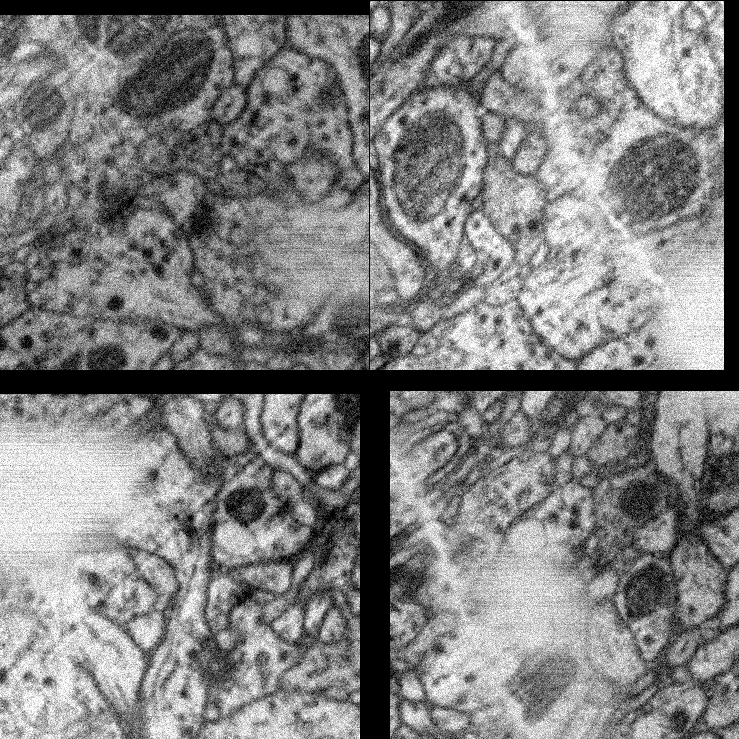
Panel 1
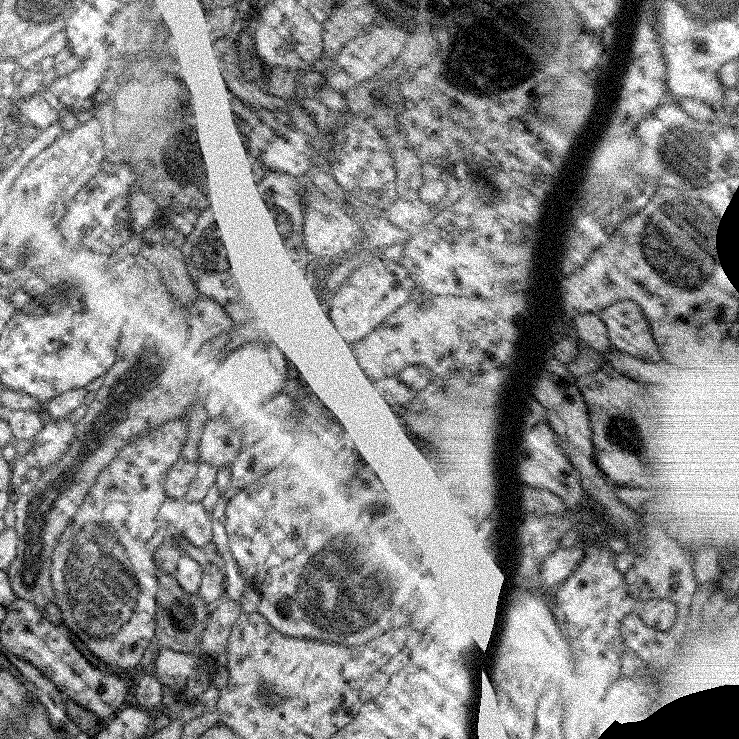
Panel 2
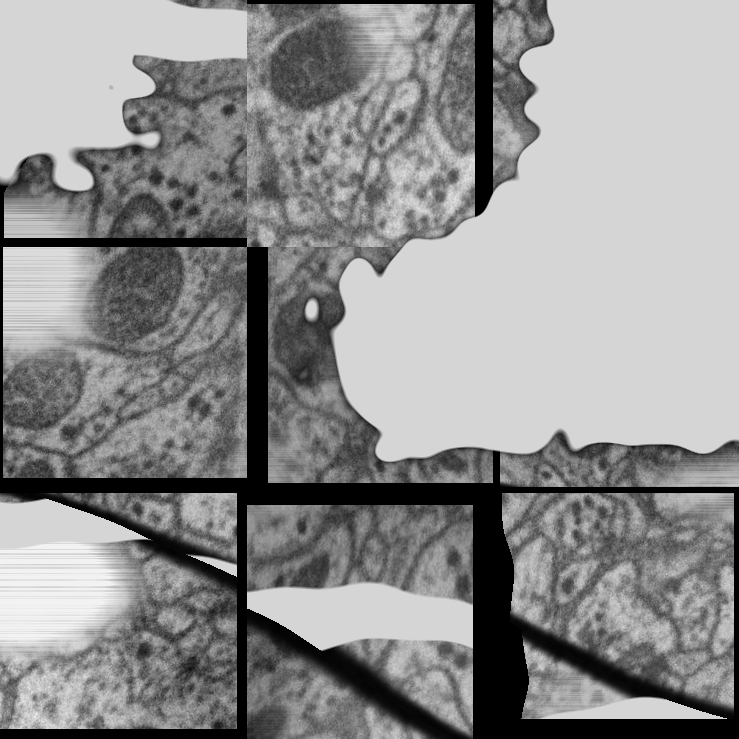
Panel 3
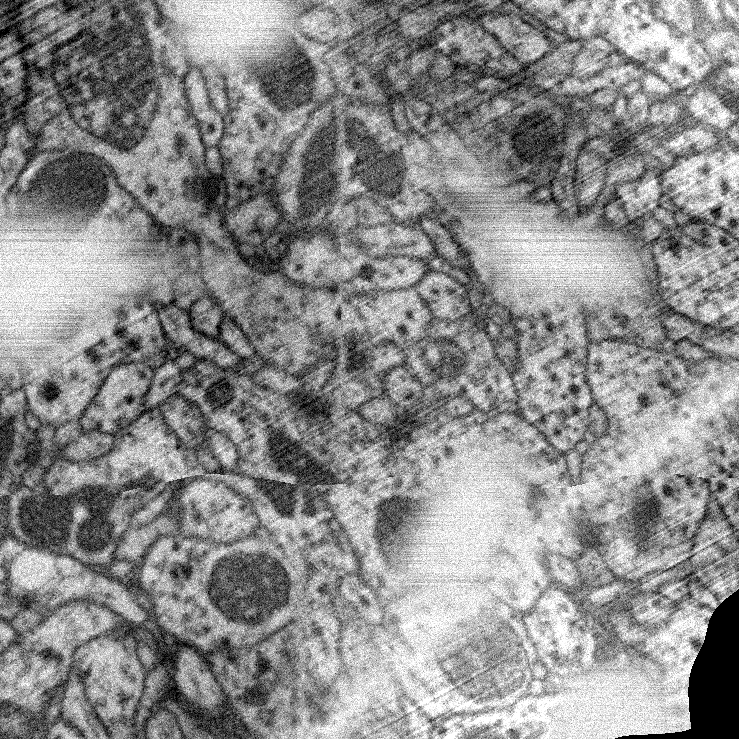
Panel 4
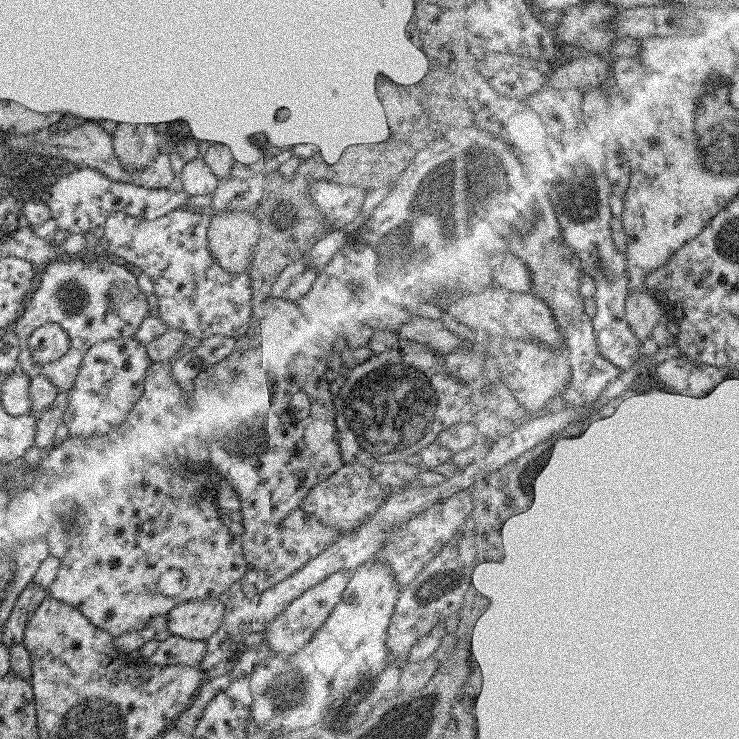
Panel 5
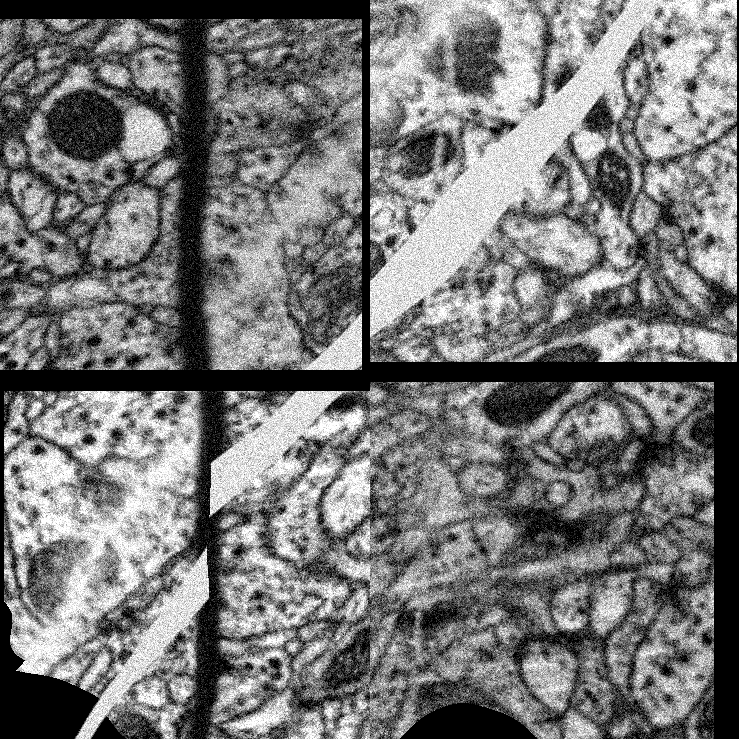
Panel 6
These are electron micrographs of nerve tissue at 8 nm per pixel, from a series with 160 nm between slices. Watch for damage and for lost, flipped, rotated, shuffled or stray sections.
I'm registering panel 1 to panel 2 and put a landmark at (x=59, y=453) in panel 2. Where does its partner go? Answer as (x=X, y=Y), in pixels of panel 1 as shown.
(x=429, y=13)

